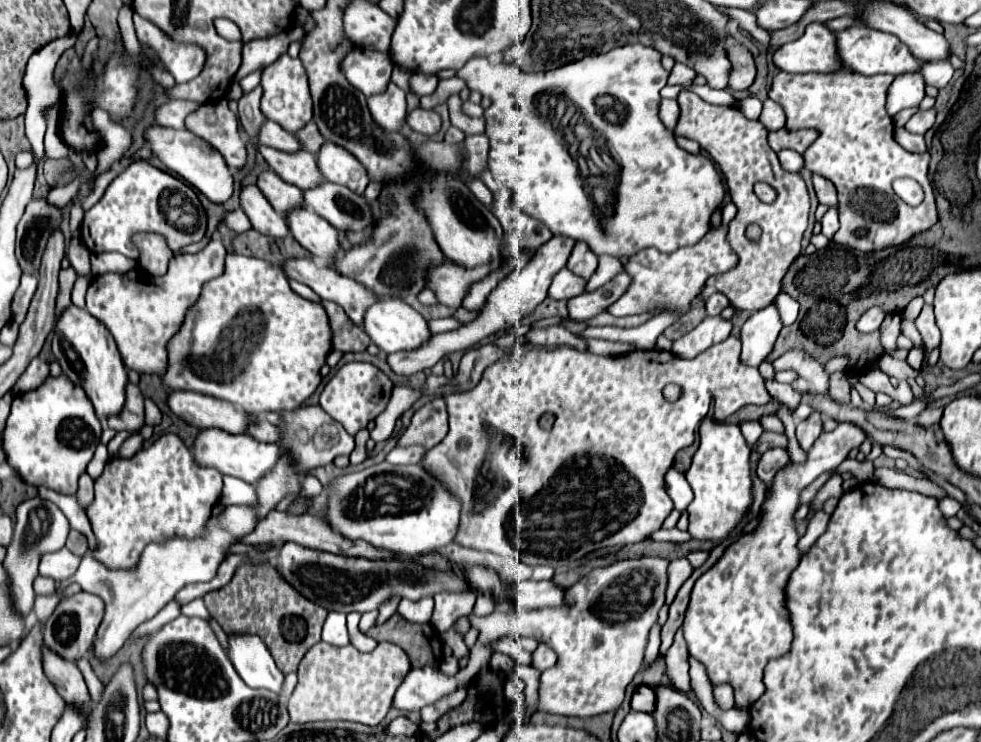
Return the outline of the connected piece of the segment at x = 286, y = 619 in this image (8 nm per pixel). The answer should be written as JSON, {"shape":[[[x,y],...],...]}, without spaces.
{"shape":[[[270,563],[242,565],[226,587],[204,595],[204,603],[226,635],[258,635],[282,673],[298,669],[298,663],[306,651],[320,641],[320,629],[328,617],[326,609],[306,601],[296,589],[290,589],[290,585],[278,577],[278,571]]]}

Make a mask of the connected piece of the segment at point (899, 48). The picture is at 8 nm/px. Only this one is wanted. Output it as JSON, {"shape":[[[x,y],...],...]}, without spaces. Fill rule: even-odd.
{"shape":[[[856,25],[856,27],[836,33],[836,37],[838,37],[838,53],[842,57],[842,63],[852,67],[856,73],[862,73],[862,75],[878,75],[878,73],[904,75],[904,73],[922,71],[922,63],[918,63],[916,57],[910,53],[910,49],[906,45],[902,45],[902,41],[898,41],[890,33]]]}

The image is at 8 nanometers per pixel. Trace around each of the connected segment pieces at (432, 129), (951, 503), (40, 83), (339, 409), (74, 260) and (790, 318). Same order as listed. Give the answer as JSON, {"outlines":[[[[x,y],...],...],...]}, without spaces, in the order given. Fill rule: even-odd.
{"outlines":[[[[414,109],[408,117],[406,117],[406,123],[414,129],[414,131],[418,131],[418,133],[422,133],[422,135],[436,135],[438,131],[440,131],[440,127],[442,127],[442,119],[440,119],[440,115],[436,113],[436,111],[426,111],[426,109]]],[[[950,495],[940,497],[940,499],[938,499],[938,503],[940,503],[940,511],[942,511],[942,515],[944,515],[944,517],[954,517],[954,515],[962,509],[962,505],[960,505],[954,497],[950,497]]],[[[52,43],[44,45],[42,49],[38,49],[30,59],[28,59],[28,65],[26,65],[26,71],[24,71],[24,89],[26,89],[26,97],[28,97],[28,109],[26,109],[26,137],[30,139],[32,147],[34,147],[34,161],[38,159],[44,159],[44,145],[42,145],[42,139],[44,139],[44,133],[46,133],[46,109],[58,105],[58,87],[52,79],[52,73],[54,73],[54,65],[62,53],[62,45],[60,49],[54,49]]],[[[346,363],[342,365],[336,375],[326,383],[322,395],[320,395],[320,407],[338,421],[352,437],[368,425],[368,421],[376,419],[388,405],[390,393],[392,393],[392,381],[380,373],[370,363]]],[[[72,237],[70,249],[68,249],[66,255],[68,255],[70,265],[76,269],[78,275],[82,275],[82,277],[90,277],[92,275],[92,269],[90,269],[90,251],[82,243],[80,237]]],[[[780,293],[776,299],[774,299],[774,305],[778,307],[778,313],[780,313],[780,319],[782,319],[782,325],[792,325],[798,317],[798,301],[794,301],[792,297],[788,297],[786,293]]]]}

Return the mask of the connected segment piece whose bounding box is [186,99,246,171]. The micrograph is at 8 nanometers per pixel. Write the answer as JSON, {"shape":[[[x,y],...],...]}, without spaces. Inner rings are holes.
{"shape":[[[226,99],[204,103],[186,117],[186,127],[218,149],[232,171],[246,165],[246,145],[238,133],[238,117],[228,109]]]}

